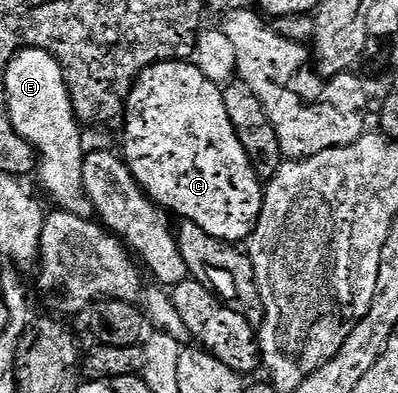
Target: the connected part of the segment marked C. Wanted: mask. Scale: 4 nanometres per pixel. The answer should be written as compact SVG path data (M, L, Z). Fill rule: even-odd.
M169 61L166 63L150 64L147 68L140 72L131 84L130 90L126 95L126 106L124 111L124 159L128 162L128 167L132 170L131 178L135 180L139 188L152 201L161 208L173 211L176 215L181 215L181 220L198 225L198 229L202 229L210 237L220 239L224 243L233 245L239 244L241 241L247 240L252 234L253 227L256 226L256 216L260 214L260 205L264 202L264 192L262 183L259 183L255 174L240 175L240 167L249 166L249 158L240 146L240 142L236 137L231 123L228 120L227 111L224 108L224 96L221 88L216 83L210 81L201 73L199 68L192 61L180 63L181 61Z

